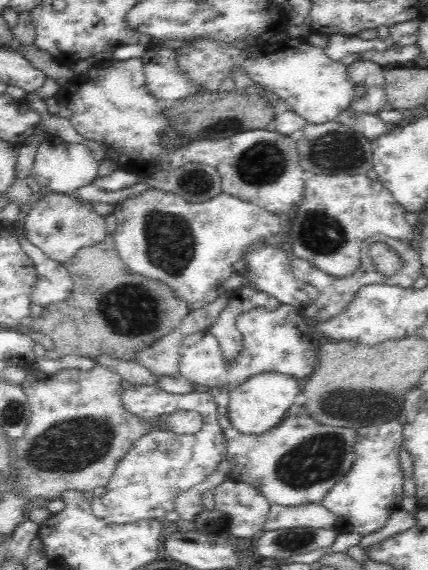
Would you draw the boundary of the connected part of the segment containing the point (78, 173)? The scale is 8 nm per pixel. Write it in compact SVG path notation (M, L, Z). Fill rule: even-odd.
M43 141L35 155L32 177L42 186L53 193L69 194L81 187L92 184L98 177L100 163L95 161L92 153L83 143L55 143Z

